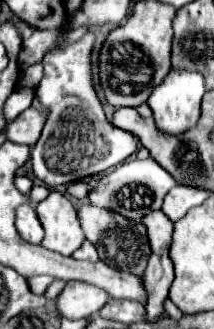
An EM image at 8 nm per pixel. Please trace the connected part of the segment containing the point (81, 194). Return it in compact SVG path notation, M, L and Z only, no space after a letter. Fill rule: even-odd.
M75 182L67 186L67 194L75 200L83 200L89 194L89 184L87 182Z

